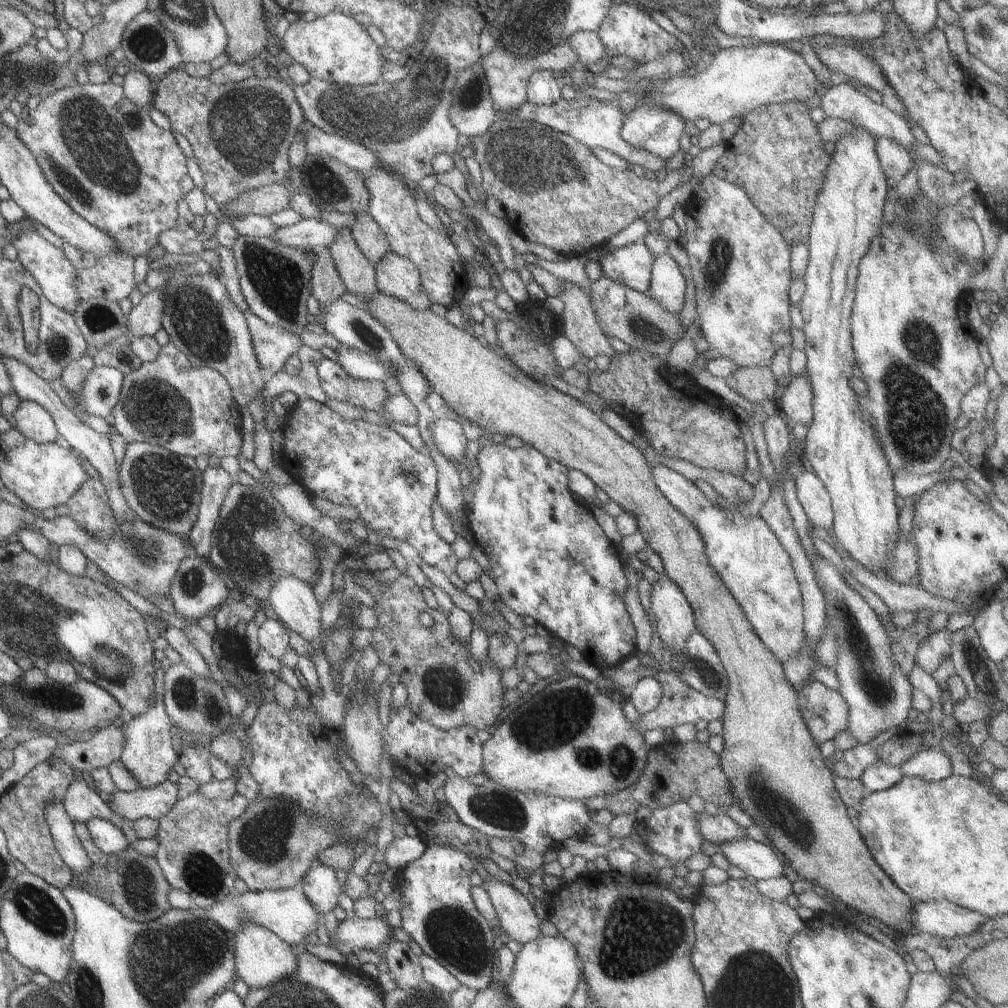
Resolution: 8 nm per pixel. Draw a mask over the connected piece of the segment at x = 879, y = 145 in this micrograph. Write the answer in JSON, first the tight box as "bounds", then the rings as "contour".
{"bounds":[875,136,912,184],"contour":[[[885,136],[876,138],[875,154],[884,177],[894,184],[898,183],[912,166],[907,150]]]}

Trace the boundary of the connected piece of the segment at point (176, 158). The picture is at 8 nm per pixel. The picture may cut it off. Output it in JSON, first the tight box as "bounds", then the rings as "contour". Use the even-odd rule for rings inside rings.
{"bounds":[14,80,186,302],"contour":[[[111,80],[85,85],[72,82],[57,89],[42,98],[35,108],[27,109],[27,118],[23,120],[20,117],[14,130],[21,144],[25,144],[25,148],[37,160],[41,174],[49,181],[53,192],[75,214],[108,234],[117,246],[115,252],[96,258],[93,266],[77,269],[76,288],[79,297],[102,297],[113,302],[127,297],[136,288],[133,281],[135,257],[145,255],[155,246],[159,232],[177,229],[180,224],[176,206],[182,198],[179,182],[186,175],[186,158],[172,132],[157,127],[149,118],[148,109],[129,102],[121,85],[113,84]]]}

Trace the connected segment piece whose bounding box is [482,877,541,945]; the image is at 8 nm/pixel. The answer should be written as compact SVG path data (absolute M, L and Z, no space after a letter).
M494 877L483 880L482 887L493 905L500 930L511 940L522 945L541 936L541 920L533 912L532 904L525 899L525 895Z

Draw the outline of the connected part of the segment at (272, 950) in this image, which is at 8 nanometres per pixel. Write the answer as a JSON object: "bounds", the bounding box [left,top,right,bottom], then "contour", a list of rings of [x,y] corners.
{"bounds":[233,920,297,988],"contour":[[[247,920],[237,926],[237,934],[233,936],[235,978],[243,980],[248,988],[265,988],[267,984],[279,983],[280,980],[293,976],[297,968],[295,958],[297,956],[292,954],[289,945],[266,928],[249,924]]]}

